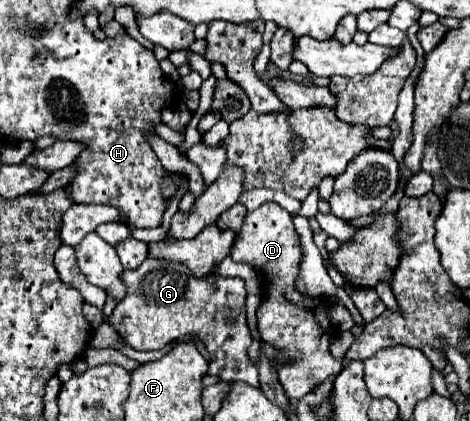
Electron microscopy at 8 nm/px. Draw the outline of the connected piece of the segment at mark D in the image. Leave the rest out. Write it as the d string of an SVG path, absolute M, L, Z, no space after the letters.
M264 203L258 209L248 211L244 225L234 241L232 259L236 263L248 263L254 269L262 271L266 297L256 313L258 331L266 343L276 345L282 353L282 359L278 359L278 379L286 395L292 401L298 401L302 399L302 395L318 387L326 377L338 375L342 363L336 361L328 351L334 337L334 333L330 333L328 301L322 297L306 297L294 287L302 251L290 213L276 203Z

